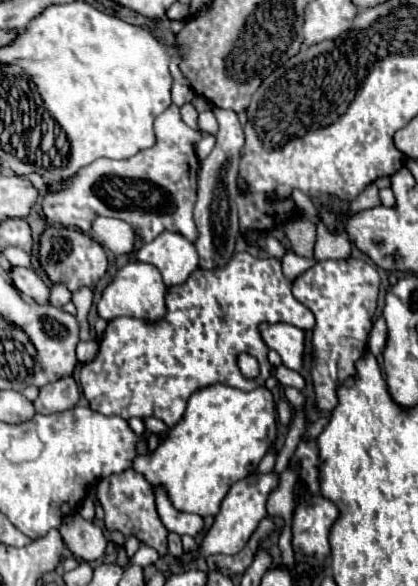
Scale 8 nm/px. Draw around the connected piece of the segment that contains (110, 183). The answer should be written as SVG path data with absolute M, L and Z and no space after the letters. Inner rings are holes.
M175 104L155 120L155 134L155 146L145 148L127 160L99 158L87 168L81 168L77 176L73 176L73 184L69 188L55 190L43 198L41 206L45 216L57 224L91 232L91 220L101 214L129 222L141 232L145 242L151 242L165 230L195 242L197 228L193 222L193 204L199 168L195 144L201 140L201 134L183 122Z

